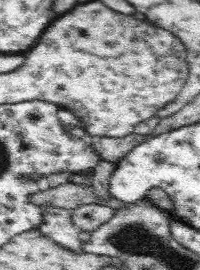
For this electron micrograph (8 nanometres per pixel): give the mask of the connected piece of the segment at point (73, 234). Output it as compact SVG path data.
M43 204L41 207L41 222L35 226L39 235L49 238L55 245L69 249L71 253L80 253L84 244L79 239L79 228L72 223L71 210L59 206Z

